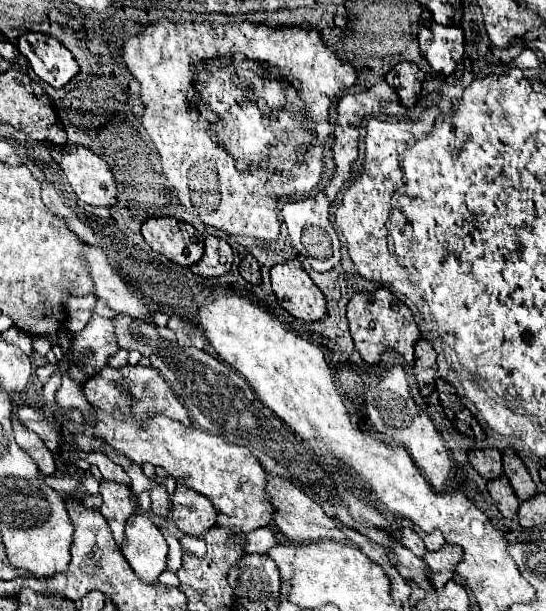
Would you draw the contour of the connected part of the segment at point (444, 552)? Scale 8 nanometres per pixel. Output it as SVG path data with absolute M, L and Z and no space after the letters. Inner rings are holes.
M445 544L441 550L427 552L423 556L423 560L431 568L431 582L437 590L441 590L451 580L455 566L461 562L461 558L463 558L461 546L453 546L453 544Z

